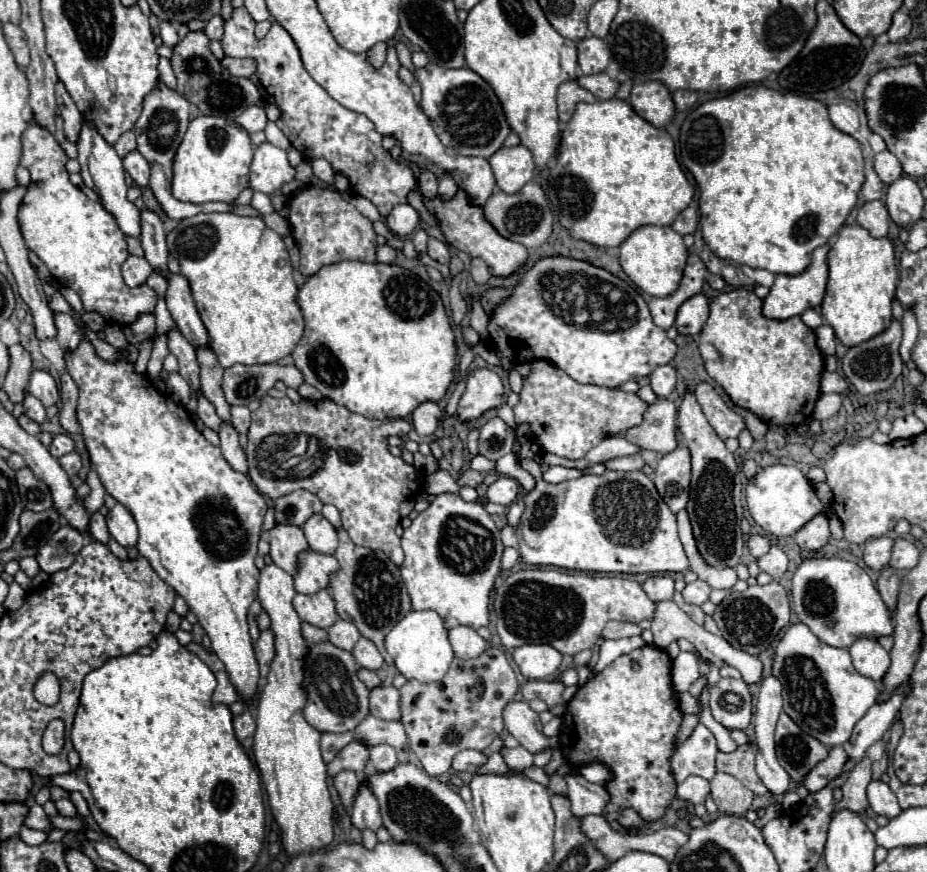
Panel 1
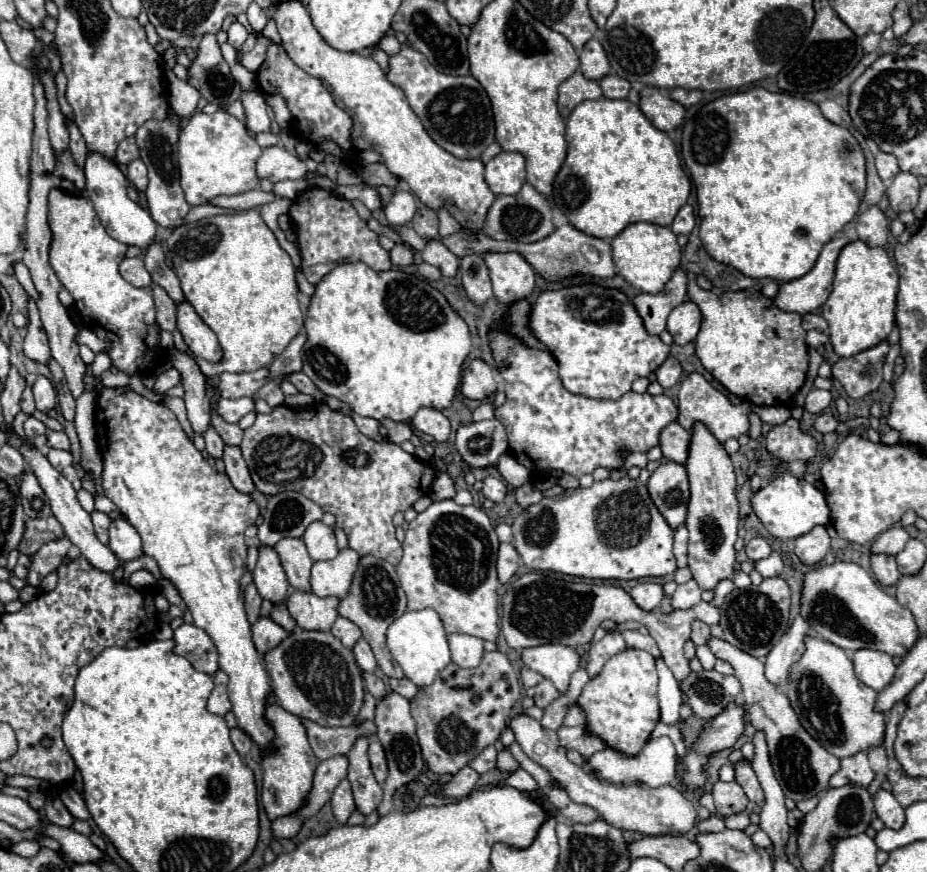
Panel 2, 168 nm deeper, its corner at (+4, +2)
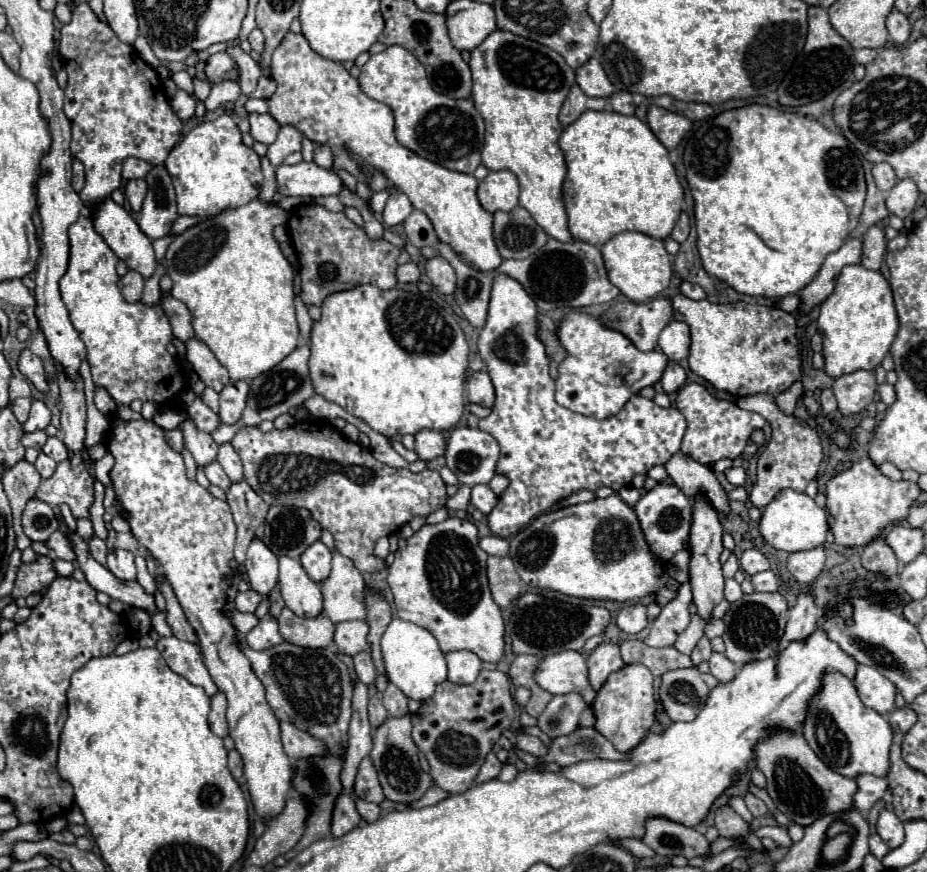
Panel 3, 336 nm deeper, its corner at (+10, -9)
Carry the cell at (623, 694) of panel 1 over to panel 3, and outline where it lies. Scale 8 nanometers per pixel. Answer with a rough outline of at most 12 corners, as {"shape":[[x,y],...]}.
{"shape":[[628,664],[598,690],[594,728],[630,752],[656,720],[650,670]]}

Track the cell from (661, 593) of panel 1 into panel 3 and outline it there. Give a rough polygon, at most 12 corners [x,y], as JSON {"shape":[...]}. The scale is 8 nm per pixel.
{"shape":[[644,604],[624,606],[616,624],[638,634],[646,628]]}

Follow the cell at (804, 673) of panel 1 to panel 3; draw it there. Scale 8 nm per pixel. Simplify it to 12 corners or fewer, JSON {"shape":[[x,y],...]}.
{"shape":[[824,674],[800,730],[848,778],[886,776],[890,724]]}

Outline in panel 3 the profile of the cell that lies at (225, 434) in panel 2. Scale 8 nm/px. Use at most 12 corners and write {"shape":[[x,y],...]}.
{"shape":[[220,444],[218,462],[232,482],[244,478],[240,456]]}

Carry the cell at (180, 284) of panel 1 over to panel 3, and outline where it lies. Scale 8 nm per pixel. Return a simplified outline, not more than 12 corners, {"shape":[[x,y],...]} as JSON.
{"shape":[[202,340],[186,342],[186,360],[206,386],[220,392],[228,370]]}

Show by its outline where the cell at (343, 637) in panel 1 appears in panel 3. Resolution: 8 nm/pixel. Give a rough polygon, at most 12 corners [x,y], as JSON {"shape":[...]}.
{"shape":[[364,620],[336,624],[336,650],[348,656],[368,650]]}

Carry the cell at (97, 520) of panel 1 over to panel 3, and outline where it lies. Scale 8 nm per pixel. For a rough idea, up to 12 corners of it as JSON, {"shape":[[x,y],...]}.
{"shape":[[98,536],[88,540],[90,554],[100,564],[106,562],[106,542]]}

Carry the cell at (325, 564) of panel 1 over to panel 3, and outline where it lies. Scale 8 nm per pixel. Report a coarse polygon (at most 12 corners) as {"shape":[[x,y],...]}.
{"shape":[[334,552],[320,582],[334,624],[364,620],[366,582],[350,558]]}

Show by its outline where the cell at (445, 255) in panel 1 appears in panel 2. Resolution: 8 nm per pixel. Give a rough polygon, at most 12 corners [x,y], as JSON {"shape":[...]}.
{"shape":[[440,239],[422,251],[422,259],[438,267],[444,277],[454,277],[458,257]]}

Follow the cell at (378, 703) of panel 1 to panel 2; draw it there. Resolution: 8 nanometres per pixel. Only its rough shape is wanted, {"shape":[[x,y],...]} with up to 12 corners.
{"shape":[[398,693],[376,705],[376,737],[388,759],[380,817],[392,795],[424,769],[410,715]]}

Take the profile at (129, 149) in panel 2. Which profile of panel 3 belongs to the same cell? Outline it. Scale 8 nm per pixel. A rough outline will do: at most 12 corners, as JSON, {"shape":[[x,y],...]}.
{"shape":[[126,158],[122,176],[144,178],[152,164],[140,158]]}

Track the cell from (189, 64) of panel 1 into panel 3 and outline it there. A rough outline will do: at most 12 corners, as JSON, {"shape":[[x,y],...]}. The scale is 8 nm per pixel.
{"shape":[[226,52],[206,58],[210,86],[238,76],[236,62]]}

